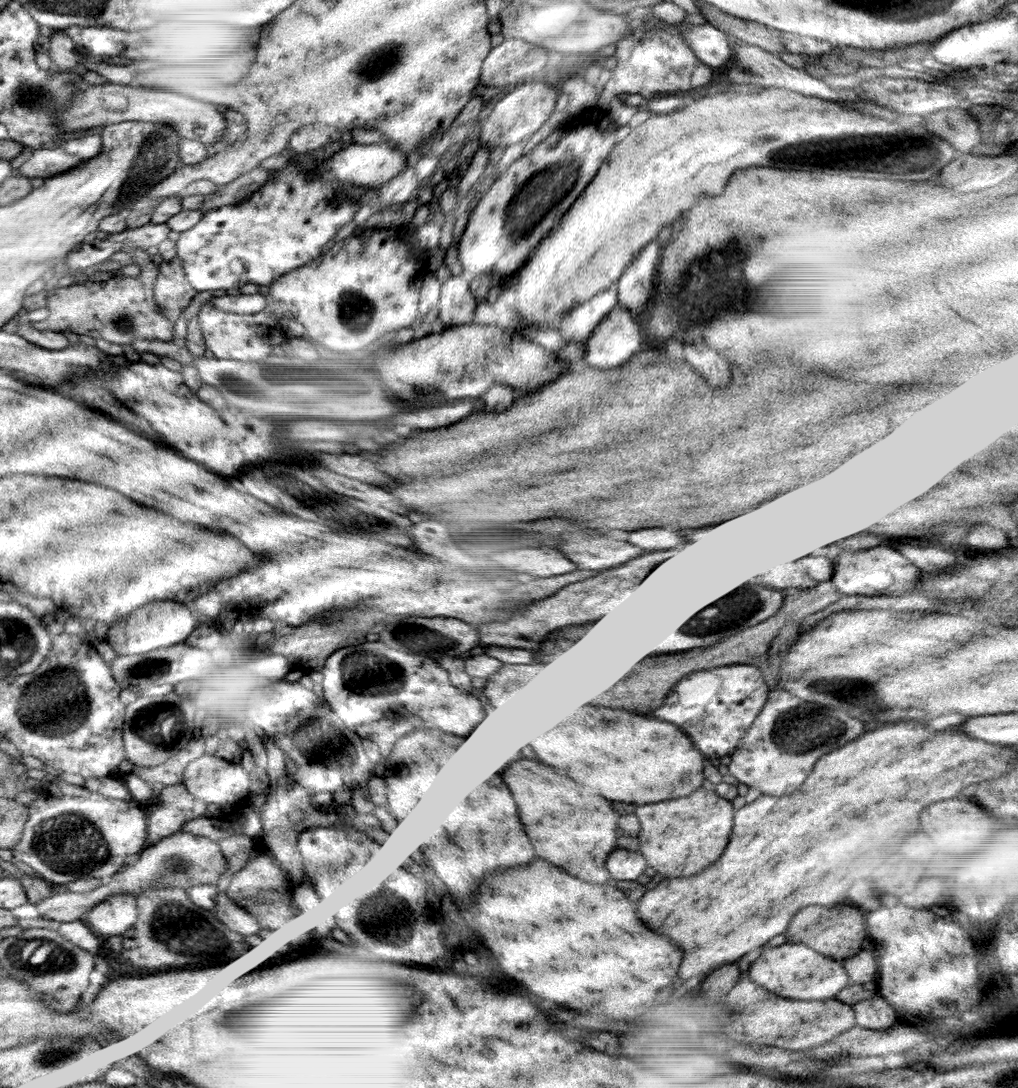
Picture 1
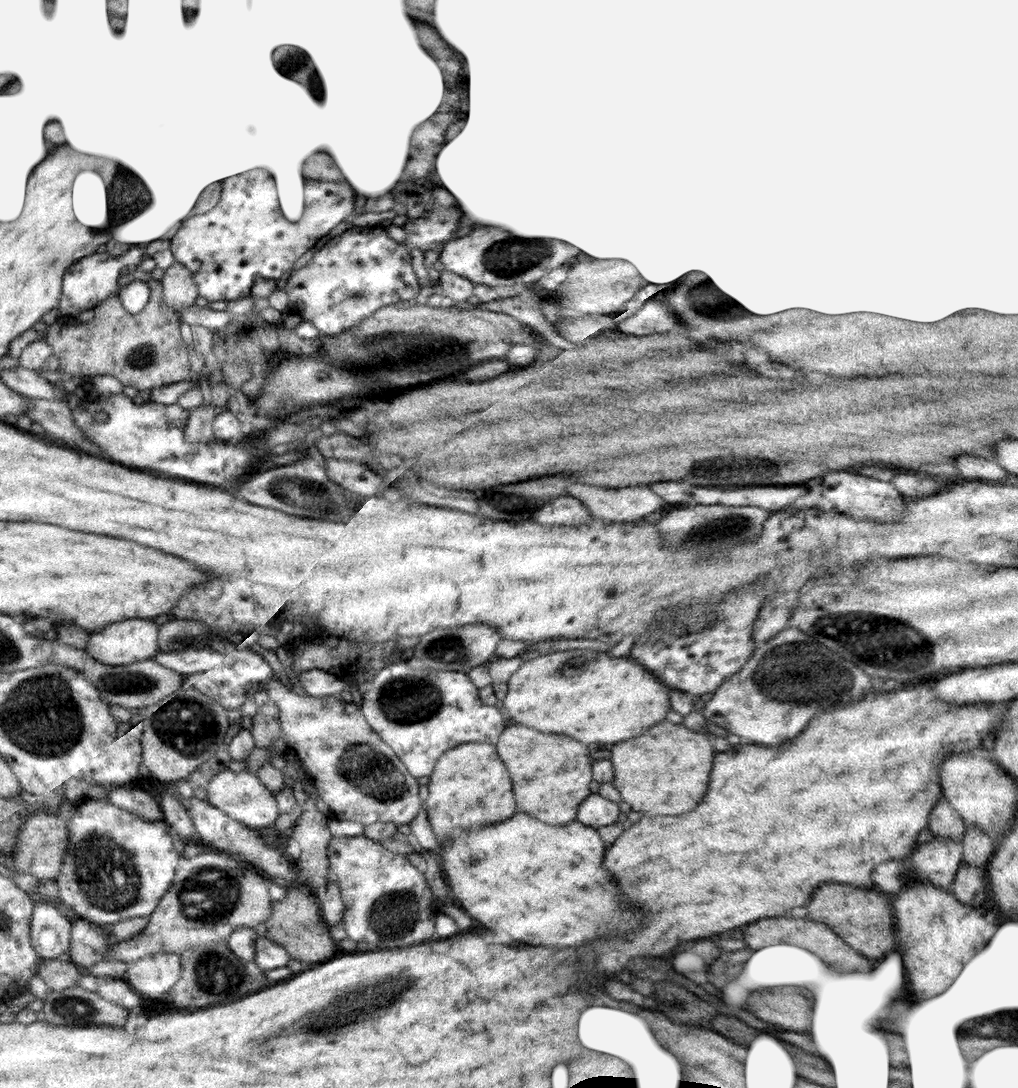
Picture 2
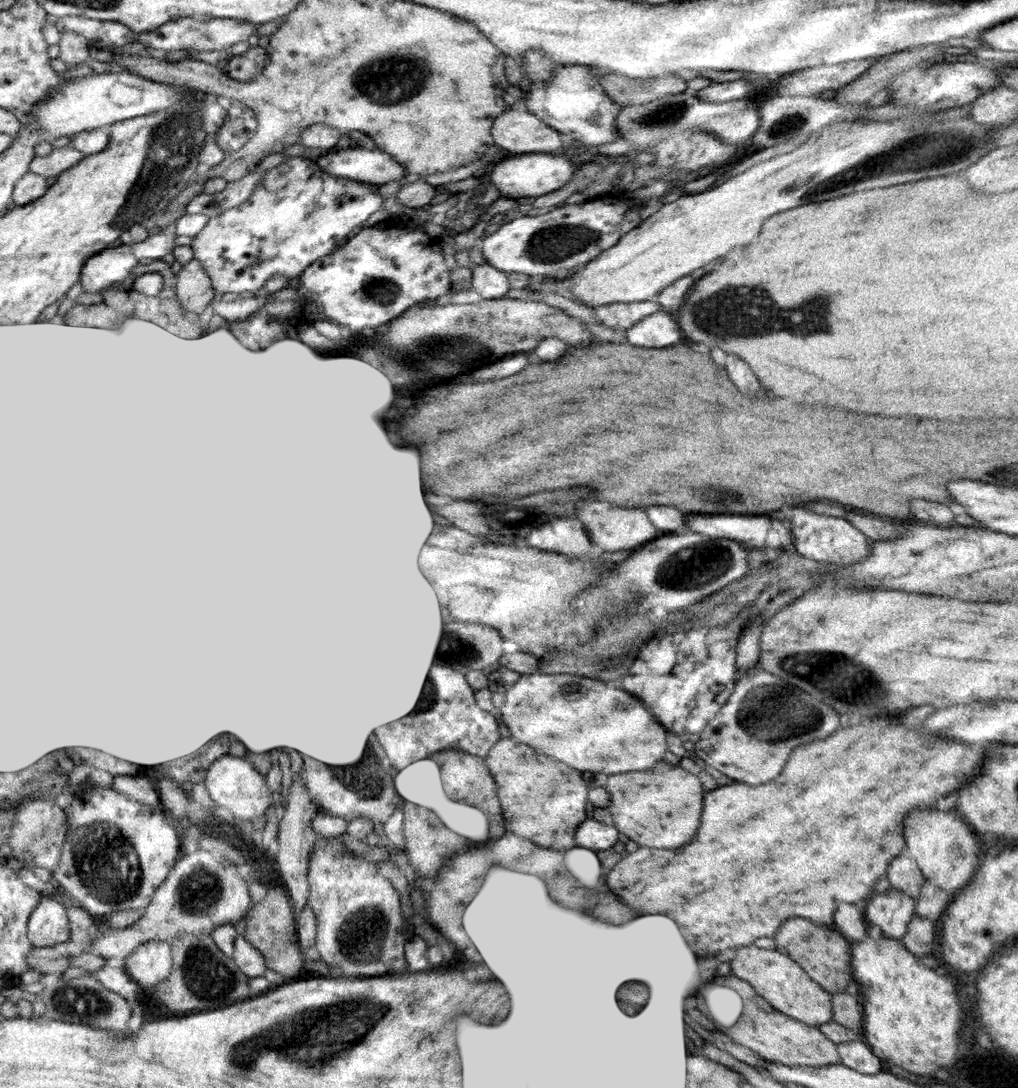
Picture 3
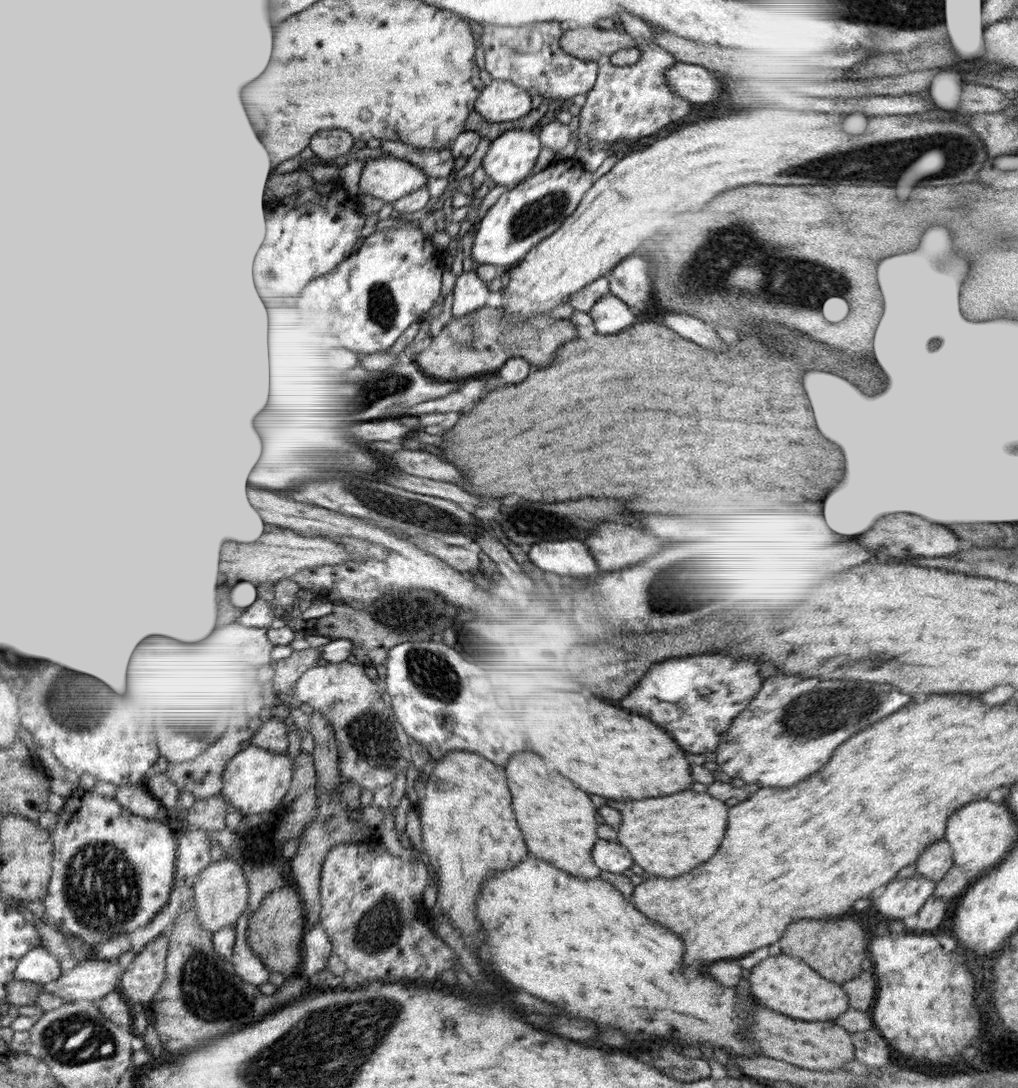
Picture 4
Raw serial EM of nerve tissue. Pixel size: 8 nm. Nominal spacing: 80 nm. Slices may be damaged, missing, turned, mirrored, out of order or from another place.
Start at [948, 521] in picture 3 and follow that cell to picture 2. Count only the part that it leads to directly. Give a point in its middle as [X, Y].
[970, 468]

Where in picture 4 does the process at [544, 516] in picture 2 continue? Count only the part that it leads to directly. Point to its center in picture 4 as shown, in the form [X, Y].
[568, 560]

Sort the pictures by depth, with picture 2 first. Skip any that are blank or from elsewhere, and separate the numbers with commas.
2, 3, 1, 4

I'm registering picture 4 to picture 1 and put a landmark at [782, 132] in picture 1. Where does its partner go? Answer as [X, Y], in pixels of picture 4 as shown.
[777, 151]

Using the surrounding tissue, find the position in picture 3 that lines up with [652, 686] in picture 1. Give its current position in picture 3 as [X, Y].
[619, 651]

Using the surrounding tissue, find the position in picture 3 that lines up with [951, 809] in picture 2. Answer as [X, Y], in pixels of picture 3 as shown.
[908, 856]

